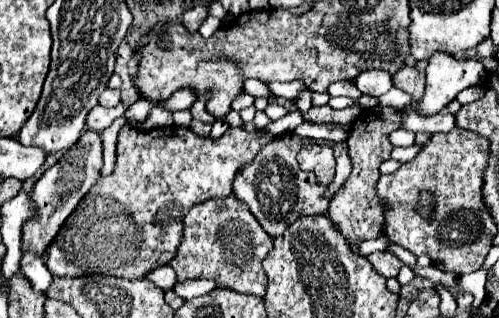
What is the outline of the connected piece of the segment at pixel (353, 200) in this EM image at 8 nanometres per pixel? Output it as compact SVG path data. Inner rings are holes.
M382 106L362 110L362 114L358 116L358 120L352 126L352 134L348 138L348 150L350 150L348 154L352 158L354 170L348 176L346 184L338 190L338 194L334 194L330 208L328 208L328 216L338 226L342 236L348 238L350 242L362 242L362 240L378 238L382 234L384 212L382 212L380 200L374 196L374 184L380 178L378 166L390 158L390 152L394 148L388 140L388 134L398 128L400 128L398 110L396 108L382 108Z

